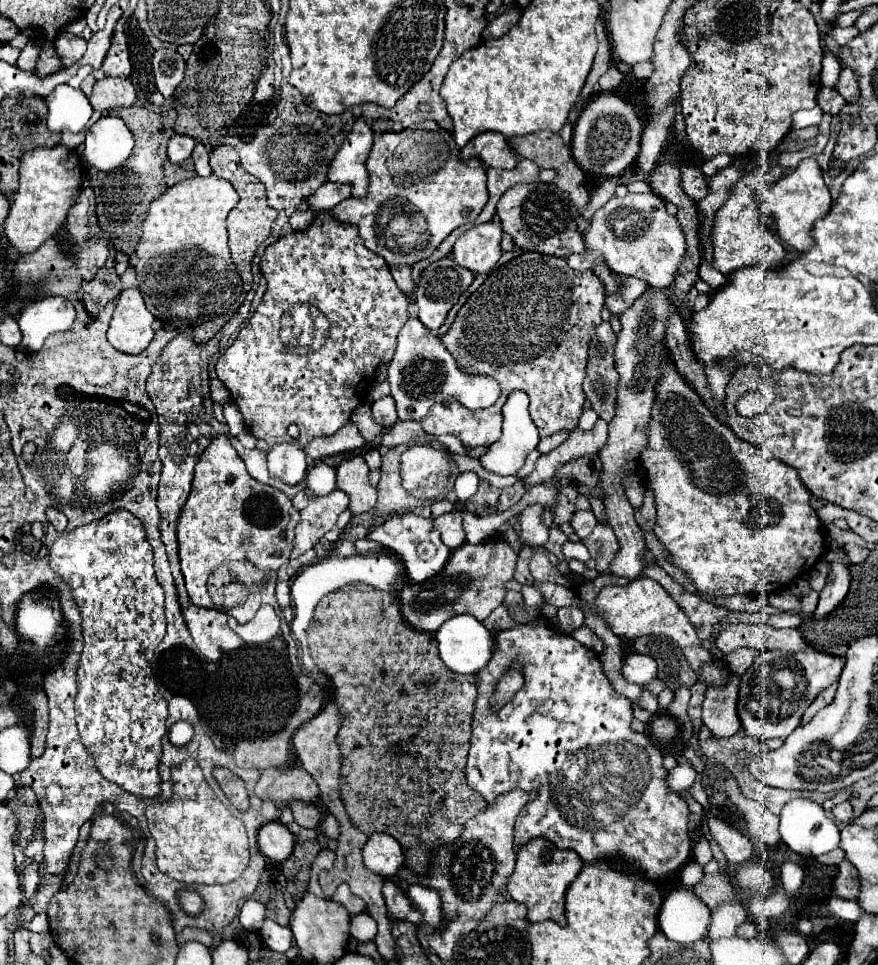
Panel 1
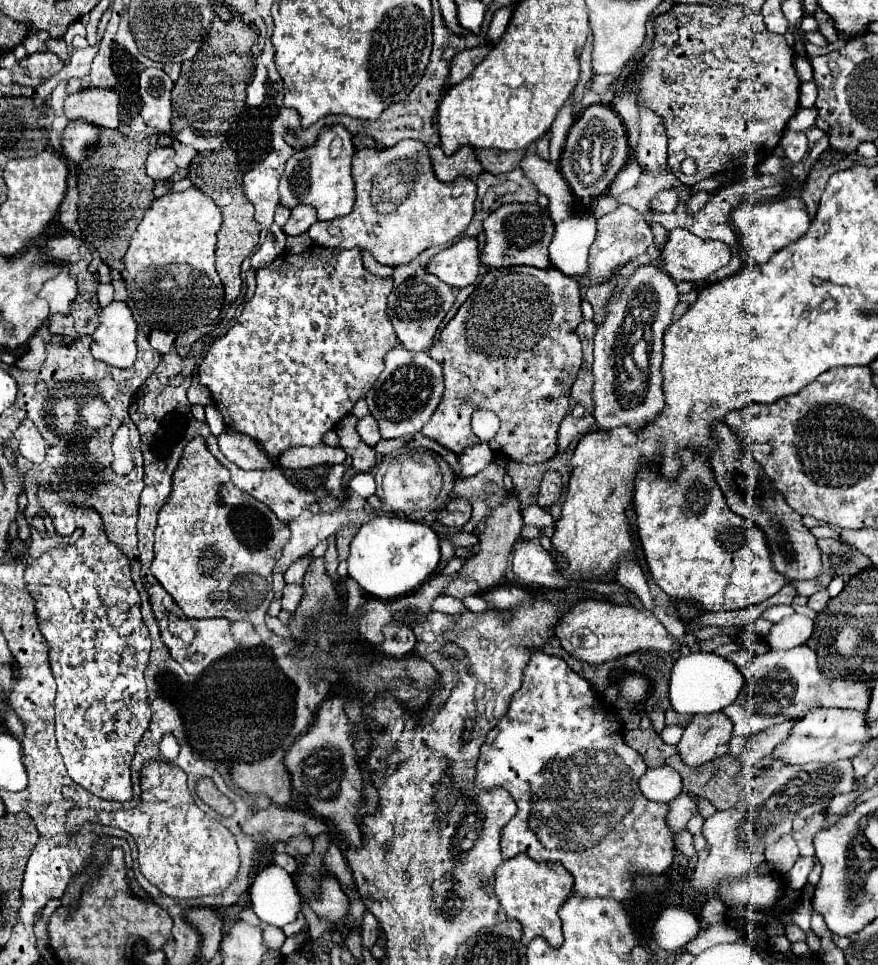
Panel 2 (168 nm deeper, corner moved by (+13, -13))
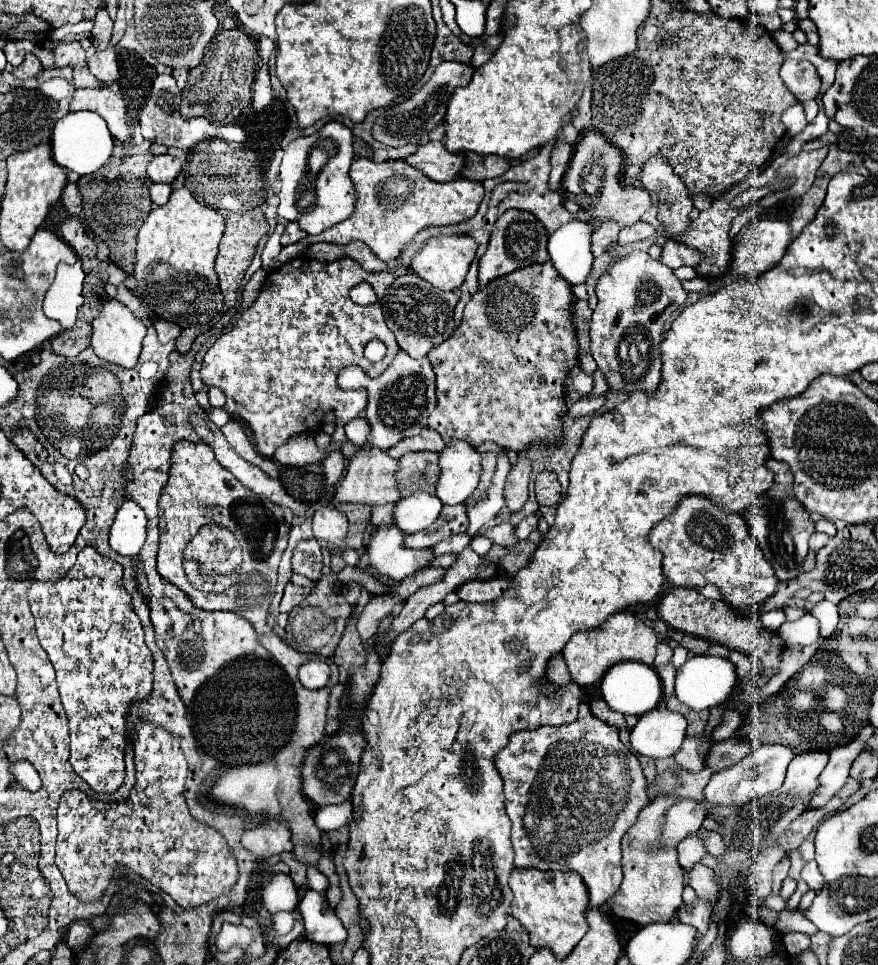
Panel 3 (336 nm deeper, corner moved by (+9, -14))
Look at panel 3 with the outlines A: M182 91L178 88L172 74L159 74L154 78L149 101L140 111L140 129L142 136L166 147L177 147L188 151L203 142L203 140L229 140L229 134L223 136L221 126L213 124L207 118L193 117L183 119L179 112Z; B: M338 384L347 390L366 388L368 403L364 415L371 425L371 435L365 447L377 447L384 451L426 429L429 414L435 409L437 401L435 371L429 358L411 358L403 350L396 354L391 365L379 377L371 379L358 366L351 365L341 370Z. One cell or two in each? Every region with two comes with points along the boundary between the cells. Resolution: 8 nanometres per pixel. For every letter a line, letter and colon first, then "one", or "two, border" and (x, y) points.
A: one
B: one

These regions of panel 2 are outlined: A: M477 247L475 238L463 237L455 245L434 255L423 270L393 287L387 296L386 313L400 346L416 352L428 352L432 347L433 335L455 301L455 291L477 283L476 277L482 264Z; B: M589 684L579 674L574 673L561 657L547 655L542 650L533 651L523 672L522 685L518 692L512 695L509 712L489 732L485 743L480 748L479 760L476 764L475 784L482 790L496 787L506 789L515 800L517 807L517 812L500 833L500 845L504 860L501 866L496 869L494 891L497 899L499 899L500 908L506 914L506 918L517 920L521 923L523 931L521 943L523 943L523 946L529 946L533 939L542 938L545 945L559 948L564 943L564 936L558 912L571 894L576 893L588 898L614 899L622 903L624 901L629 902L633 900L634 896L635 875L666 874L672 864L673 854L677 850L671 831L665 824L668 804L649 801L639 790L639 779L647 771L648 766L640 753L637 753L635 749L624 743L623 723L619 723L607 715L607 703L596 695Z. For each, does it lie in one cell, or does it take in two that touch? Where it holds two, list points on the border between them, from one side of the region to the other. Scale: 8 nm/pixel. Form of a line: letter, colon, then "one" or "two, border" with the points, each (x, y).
A: two, border (422, 270), (430, 272), (455, 290)
B: two, border (504, 859), (526, 853), (537, 861), (558, 862), (573, 877), (575, 892)

